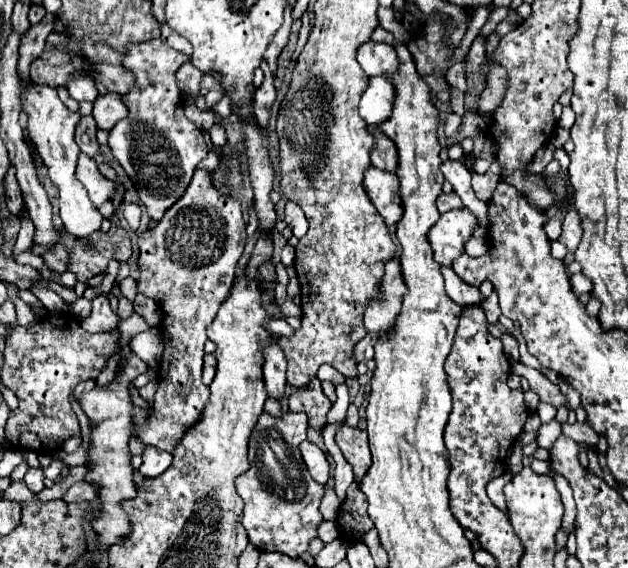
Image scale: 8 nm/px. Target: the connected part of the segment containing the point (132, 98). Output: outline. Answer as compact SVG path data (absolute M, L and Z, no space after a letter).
M152 39L130 45L122 61L124 67L134 71L138 85L124 95L130 115L112 127L108 145L128 177L136 183L150 219L160 219L184 195L196 165L208 155L202 131L184 115L184 103L174 79L178 67L188 59L188 55L168 47L164 41Z

